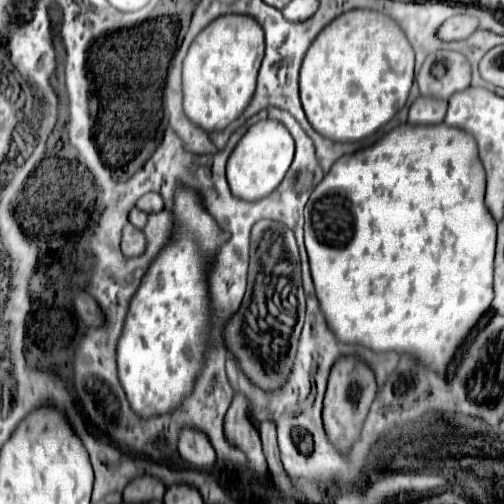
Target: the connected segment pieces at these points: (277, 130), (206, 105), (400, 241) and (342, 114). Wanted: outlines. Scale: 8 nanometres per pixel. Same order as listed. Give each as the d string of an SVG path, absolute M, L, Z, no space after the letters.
M267 118L255 122L237 142L227 162L227 182L233 196L243 200L259 200L265 194L271 194L281 184L285 172L289 170L293 152L295 152L293 136L279 120Z
M225 14L213 20L193 40L183 62L183 108L187 118L207 132L223 130L229 122L237 120L253 98L257 70L261 66L263 52L265 52L265 38L263 38L261 24L255 22L255 18L249 18L245 14Z
M445 122L433 124L433 126L401 124L389 134L381 136L375 142L375 146L357 150L355 154L349 154L349 156L341 156L325 174L325 178L317 184L317 188L313 190L305 206L305 248L309 254L315 292L321 302L321 310L327 318L329 328L337 334L337 338L341 338L341 342L363 344L375 352L395 350L401 354L415 354L417 358L425 360L431 368L435 368L435 372L445 372L457 346L465 340L469 330L491 306L495 234L497 234L497 224L493 222L493 216L485 206L485 172L477 154L475 138L461 128L445 126Z
M357 8L337 16L309 46L299 90L311 126L329 140L353 142L375 134L407 102L415 54L399 24L377 10Z

